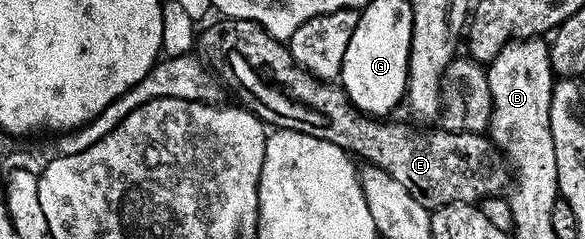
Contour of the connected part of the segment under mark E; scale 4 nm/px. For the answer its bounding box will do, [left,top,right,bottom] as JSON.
[195,18,511,210]

